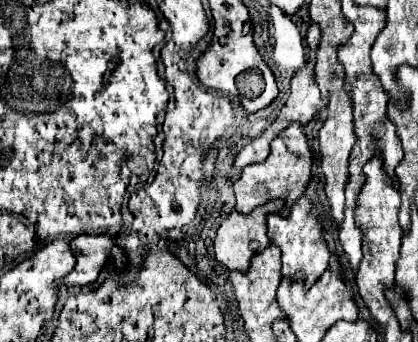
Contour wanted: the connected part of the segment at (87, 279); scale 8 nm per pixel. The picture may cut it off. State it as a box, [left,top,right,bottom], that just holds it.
[56,235,127,287]

